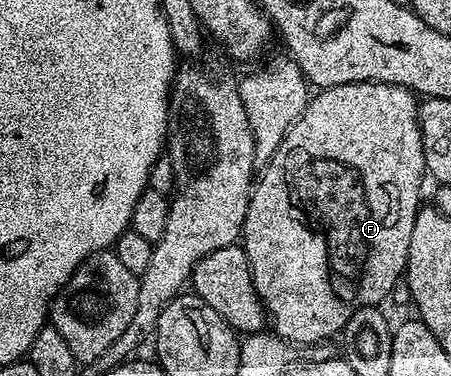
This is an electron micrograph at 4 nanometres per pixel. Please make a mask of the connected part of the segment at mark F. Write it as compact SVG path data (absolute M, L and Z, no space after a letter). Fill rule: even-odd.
M353 82L319 89L307 102L300 120L296 120L296 124L292 124L292 128L284 136L280 148L276 148L272 160L261 171L260 177L252 187L248 212L242 225L240 245L246 251L254 290L258 294L258 299L262 301L262 307L266 309L266 317L273 333L279 338L291 344L304 342L303 345L308 348L325 343L333 334L338 336L343 333L349 318L357 310L377 307L393 292L397 282L399 285L400 279L406 273L408 244L412 240L412 224L416 224L416 216L423 201L421 200L422 177L425 179L428 174L422 147L422 130L418 127L419 105L419 99L414 91L406 90L396 84Z

